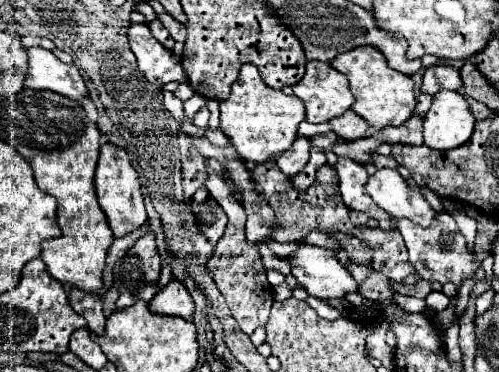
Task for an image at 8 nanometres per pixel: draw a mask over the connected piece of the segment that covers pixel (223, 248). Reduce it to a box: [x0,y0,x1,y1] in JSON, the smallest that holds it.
[204,173,274,335]

